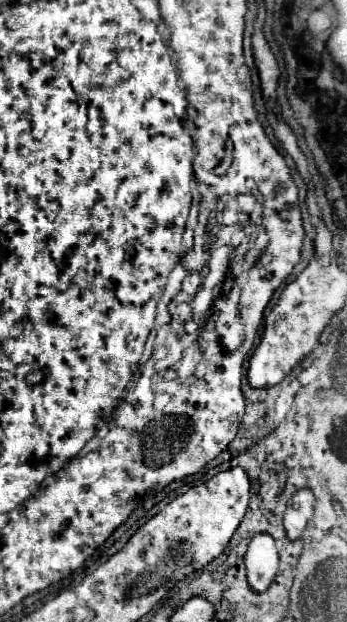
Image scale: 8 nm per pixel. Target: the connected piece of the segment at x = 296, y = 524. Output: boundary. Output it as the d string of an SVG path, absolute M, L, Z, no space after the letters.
M301 489L291 497L283 515L283 527L287 531L287 539L295 541L301 537L301 533L307 527L307 521L313 517L313 507L315 497L309 489Z

